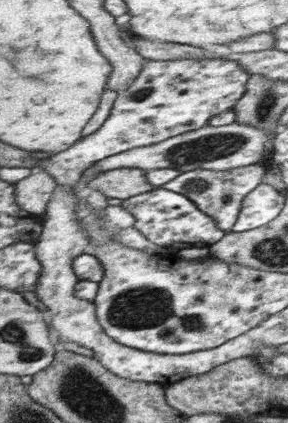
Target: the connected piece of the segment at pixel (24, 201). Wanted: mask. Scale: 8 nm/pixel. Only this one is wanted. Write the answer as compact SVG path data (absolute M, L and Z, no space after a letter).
M36 170L25 182L17 184L17 203L39 217L49 211L58 181L45 171Z

